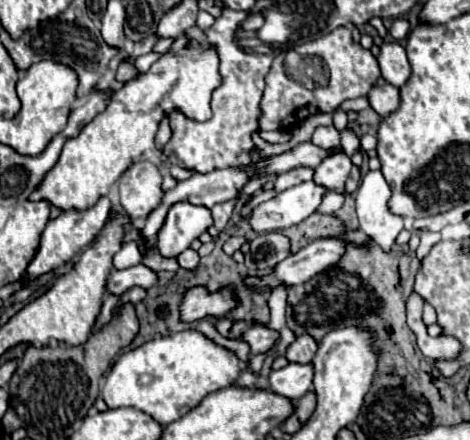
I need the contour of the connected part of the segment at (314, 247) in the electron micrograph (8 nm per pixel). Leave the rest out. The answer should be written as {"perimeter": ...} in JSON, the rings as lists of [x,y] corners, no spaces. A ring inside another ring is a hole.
{"perimeter":[[[341,237],[331,239],[317,239],[311,241],[307,247],[291,253],[285,261],[281,261],[269,277],[247,277],[247,287],[251,289],[275,289],[279,283],[285,285],[299,285],[313,279],[317,273],[325,271],[327,267],[335,265],[349,247],[349,241]]]}

